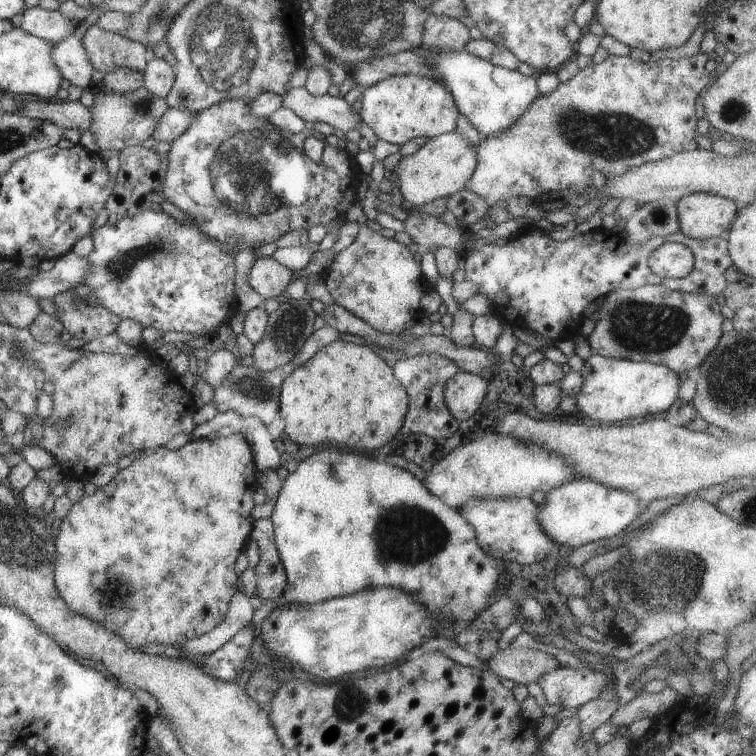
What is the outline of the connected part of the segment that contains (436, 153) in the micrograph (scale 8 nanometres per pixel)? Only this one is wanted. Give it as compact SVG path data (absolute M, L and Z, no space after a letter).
M457 132L432 137L415 155L402 157L397 170L404 209L420 208L434 199L443 199L465 188L477 169L476 150Z

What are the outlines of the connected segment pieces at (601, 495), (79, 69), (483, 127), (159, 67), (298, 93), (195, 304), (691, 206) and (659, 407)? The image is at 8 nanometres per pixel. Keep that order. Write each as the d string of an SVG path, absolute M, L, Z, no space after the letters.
M580 476L546 494L546 500L538 505L540 526L553 541L561 546L571 546L572 549L592 541L612 539L640 516L640 500L637 496Z
M94 6L88 16L79 22L74 34L60 42L52 43L54 48L51 57L63 78L83 89L90 84L93 69L83 45L83 32L103 15L104 12Z
M420 47L412 52L422 54L441 83L455 98L457 109L481 134L482 138L499 135L515 125L539 94L536 74L524 75L518 69L501 67L464 50L429 51Z
M150 58L143 70L143 87L154 96L165 99L175 81L175 69L163 58Z
M305 87L290 89L284 96L282 107L294 111L305 122L326 122L334 129L347 133L360 126L360 114L353 111L344 97L333 97L328 94L314 96Z
M145 210L133 217L118 220L116 226L105 223L89 235L94 242L94 251L86 257L89 271L82 284L89 286L101 304L121 319L131 318L144 328L151 326L164 332L204 335L204 332L217 330L220 324L238 312L238 298L234 294L234 256L224 253L214 242L204 240L204 232L195 221L180 224L163 210Z
M692 193L677 201L680 231L695 239L724 236L738 215L735 200L710 193Z
M597 354L585 360L580 372L583 376L583 385L576 395L577 411L594 422L609 425L638 416L655 417L659 412L668 411L678 398L678 387L681 382L677 372L667 366Z

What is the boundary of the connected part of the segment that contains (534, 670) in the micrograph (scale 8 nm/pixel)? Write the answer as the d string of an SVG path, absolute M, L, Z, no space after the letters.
M524 647L502 649L484 662L488 665L488 671L492 671L499 678L508 678L525 685L539 682L539 676L560 665L554 655Z

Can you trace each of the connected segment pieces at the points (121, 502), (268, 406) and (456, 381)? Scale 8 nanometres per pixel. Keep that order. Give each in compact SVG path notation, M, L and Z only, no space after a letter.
M243 433L230 434L227 437L193 438L178 450L166 447L145 450L137 455L126 468L117 472L108 484L100 486L91 496L85 495L74 503L68 514L61 520L56 545L55 586L61 598L79 615L100 623L106 630L118 635L125 643L141 649L145 644L182 645L187 640L198 638L219 625L226 616L231 598L238 592L238 578L234 564L240 553L246 549L250 532L255 521L250 513L254 506L252 496L259 487L258 470L252 456L251 444Z
M290 361L274 370L263 373L252 366L247 367L237 362L223 382L213 388L214 395L211 403L218 409L219 413L233 410L243 417L258 416L268 426L272 420L279 416L281 384L297 366Z
M459 370L445 383L446 406L460 423L474 416L476 410L486 403L489 384L480 375Z

